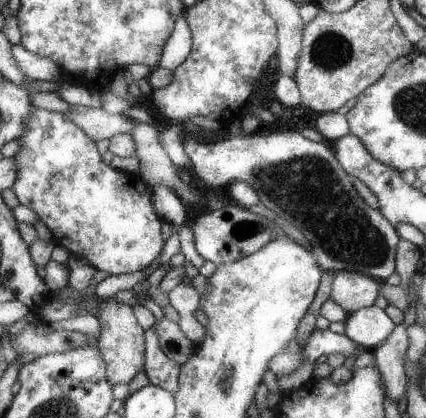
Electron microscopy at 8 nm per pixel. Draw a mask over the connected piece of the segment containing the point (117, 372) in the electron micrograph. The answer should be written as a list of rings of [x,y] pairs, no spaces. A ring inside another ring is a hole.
[[[105,302],[98,317],[102,323],[100,347],[108,364],[108,380],[113,385],[128,383],[138,372],[145,370],[147,351],[147,332],[136,318],[135,307],[124,302]]]

